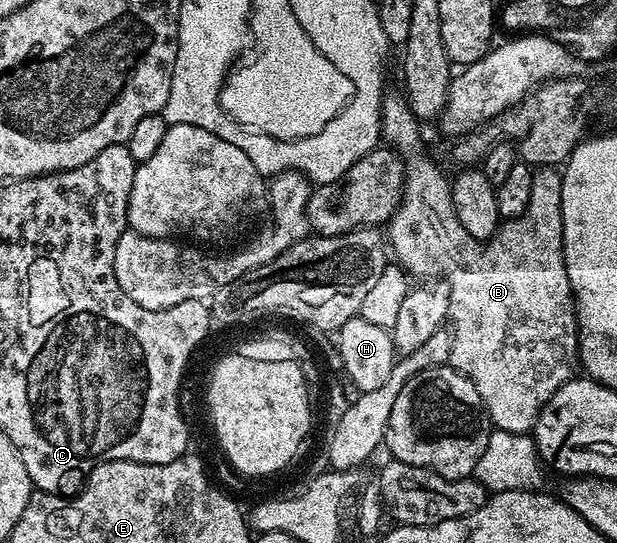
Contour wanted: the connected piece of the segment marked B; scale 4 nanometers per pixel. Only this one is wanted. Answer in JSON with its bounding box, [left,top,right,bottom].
[386,153,578,434]

